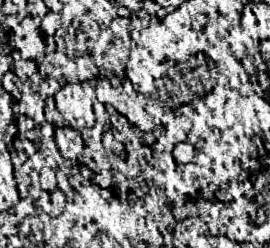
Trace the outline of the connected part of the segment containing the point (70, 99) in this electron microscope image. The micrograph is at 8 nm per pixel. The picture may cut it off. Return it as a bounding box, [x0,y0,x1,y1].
[56,84,96,134]

